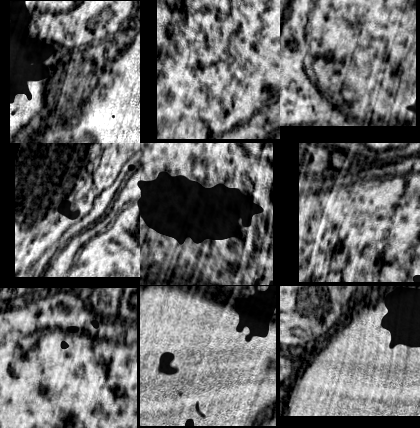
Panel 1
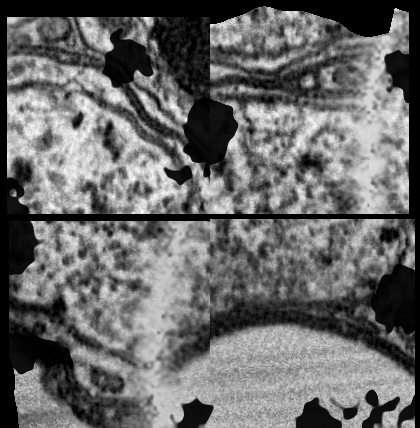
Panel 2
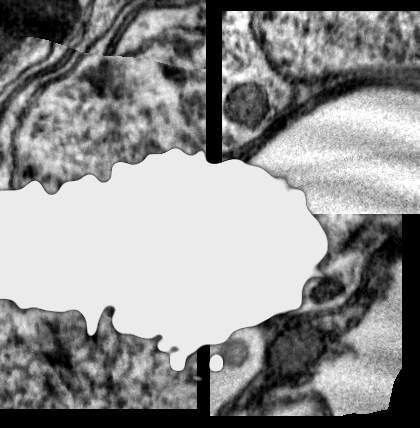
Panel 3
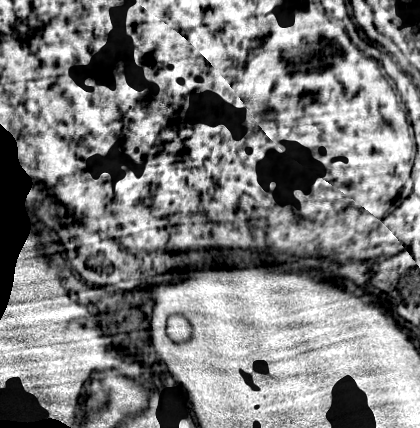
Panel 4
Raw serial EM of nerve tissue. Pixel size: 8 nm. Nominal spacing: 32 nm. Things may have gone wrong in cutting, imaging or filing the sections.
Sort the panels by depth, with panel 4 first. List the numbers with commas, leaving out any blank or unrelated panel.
4, 3, 1, 2

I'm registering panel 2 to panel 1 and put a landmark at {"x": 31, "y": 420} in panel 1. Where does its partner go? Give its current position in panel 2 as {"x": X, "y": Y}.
{"x": 62, "y": 169}

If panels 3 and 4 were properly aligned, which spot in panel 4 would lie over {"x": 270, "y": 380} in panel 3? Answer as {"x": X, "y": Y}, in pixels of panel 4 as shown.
{"x": 145, "y": 356}

